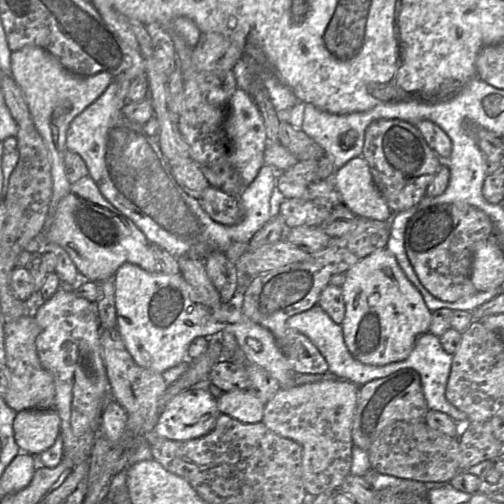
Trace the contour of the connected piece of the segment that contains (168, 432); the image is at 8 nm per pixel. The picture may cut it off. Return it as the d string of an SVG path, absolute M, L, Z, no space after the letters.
M190 388L165 405L152 433L175 441L200 438L215 427L220 414L217 398L210 391Z

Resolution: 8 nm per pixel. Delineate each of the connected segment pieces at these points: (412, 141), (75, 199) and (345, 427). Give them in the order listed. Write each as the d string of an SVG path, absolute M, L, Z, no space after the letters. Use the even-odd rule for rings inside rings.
M380 119L372 122L366 128L362 156L368 162L373 180L393 213L419 204L443 162L427 144L417 127L399 119Z
M88 175L70 185L67 194L57 206L51 226L40 237L43 237L45 242L61 246L67 252L79 272L79 286L85 281L100 283L113 278L124 263L135 264L149 273L159 271L147 238L130 219L121 214L102 196L96 183Z
M322 380L281 387L265 404L262 423L276 434L290 438L302 447L302 480L307 493L315 497L326 491L339 490L350 474L352 462L352 423L357 406L359 386L346 380Z

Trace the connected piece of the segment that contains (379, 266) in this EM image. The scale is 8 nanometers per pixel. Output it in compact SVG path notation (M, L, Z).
M386 247L379 248L364 257L345 272L341 286L345 303L342 322L345 344L352 356L370 365L386 365L406 359L417 339L427 332L431 323L431 311L426 306L419 290L409 281L396 257Z

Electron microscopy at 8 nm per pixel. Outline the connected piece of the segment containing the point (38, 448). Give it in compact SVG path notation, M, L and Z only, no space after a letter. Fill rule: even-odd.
M54 409L23 410L13 422L14 438L21 452L37 457L55 443L60 425Z

